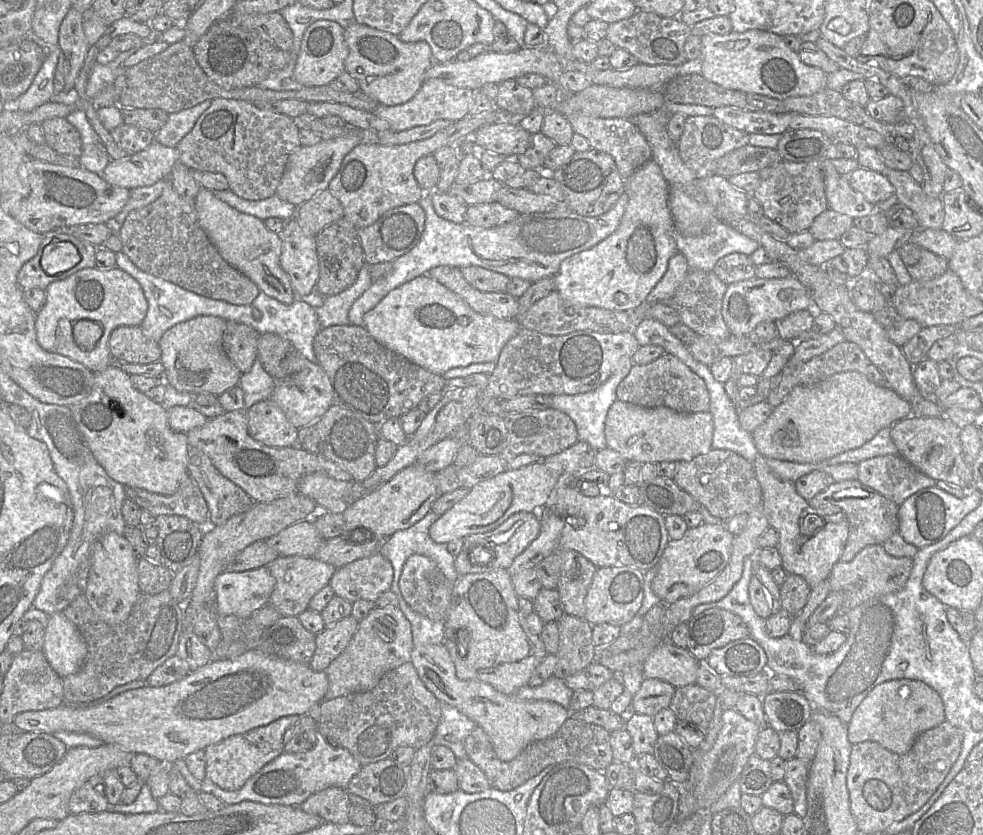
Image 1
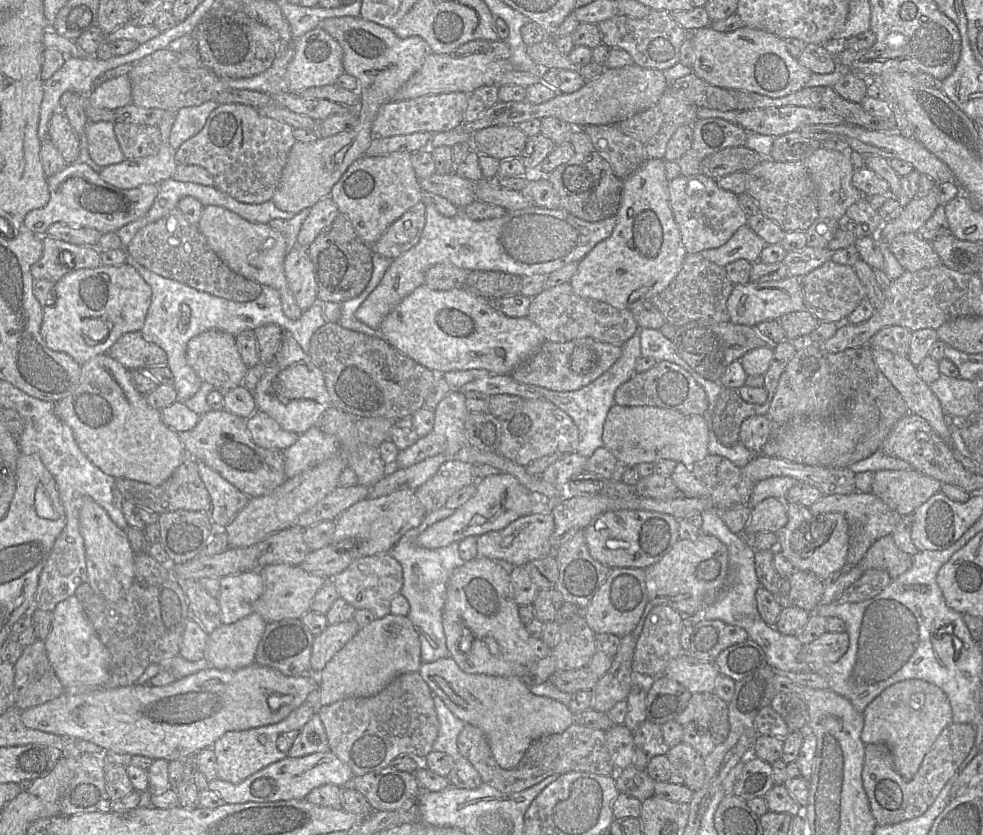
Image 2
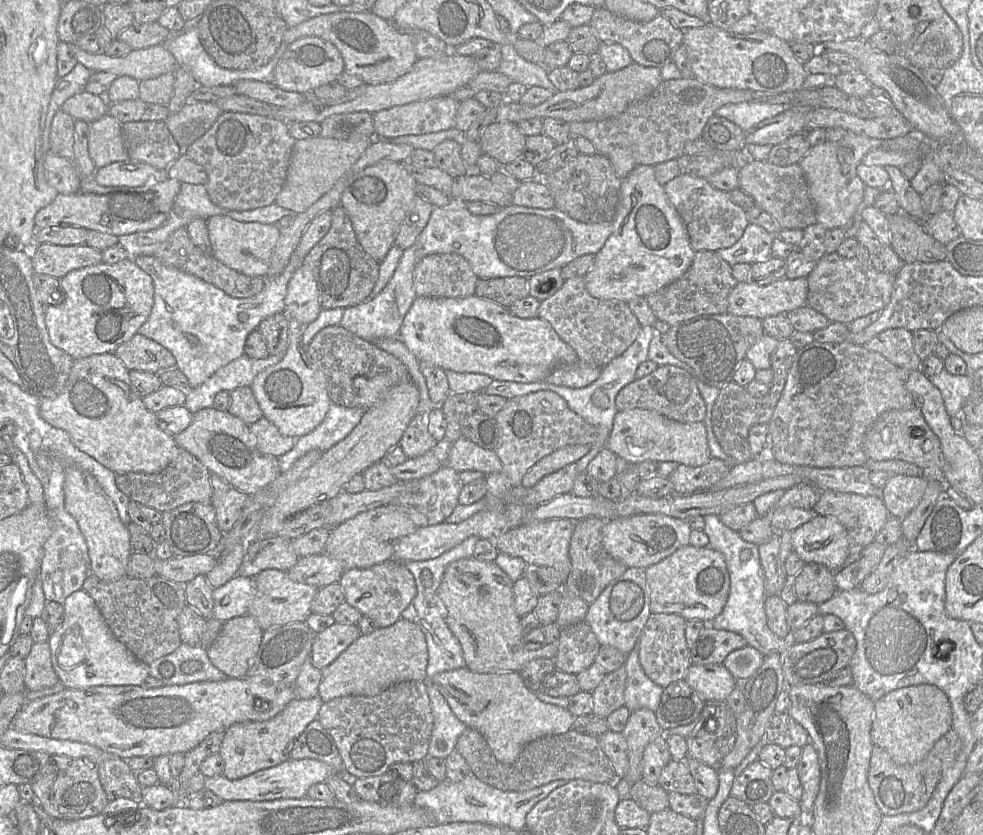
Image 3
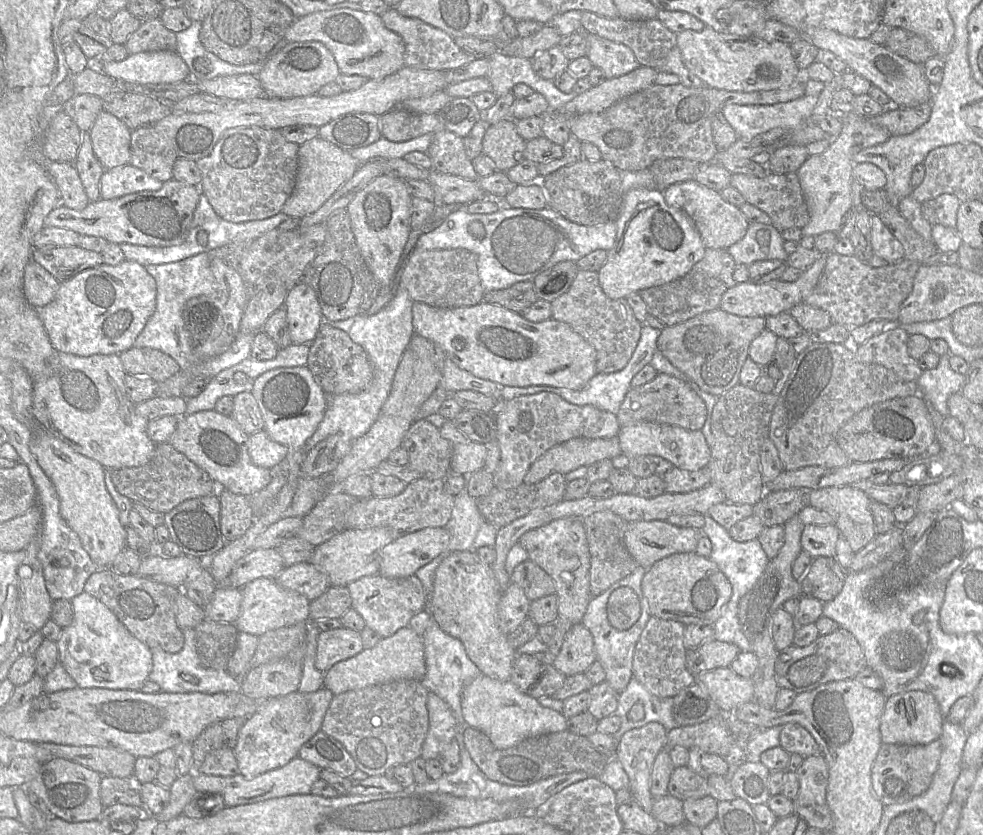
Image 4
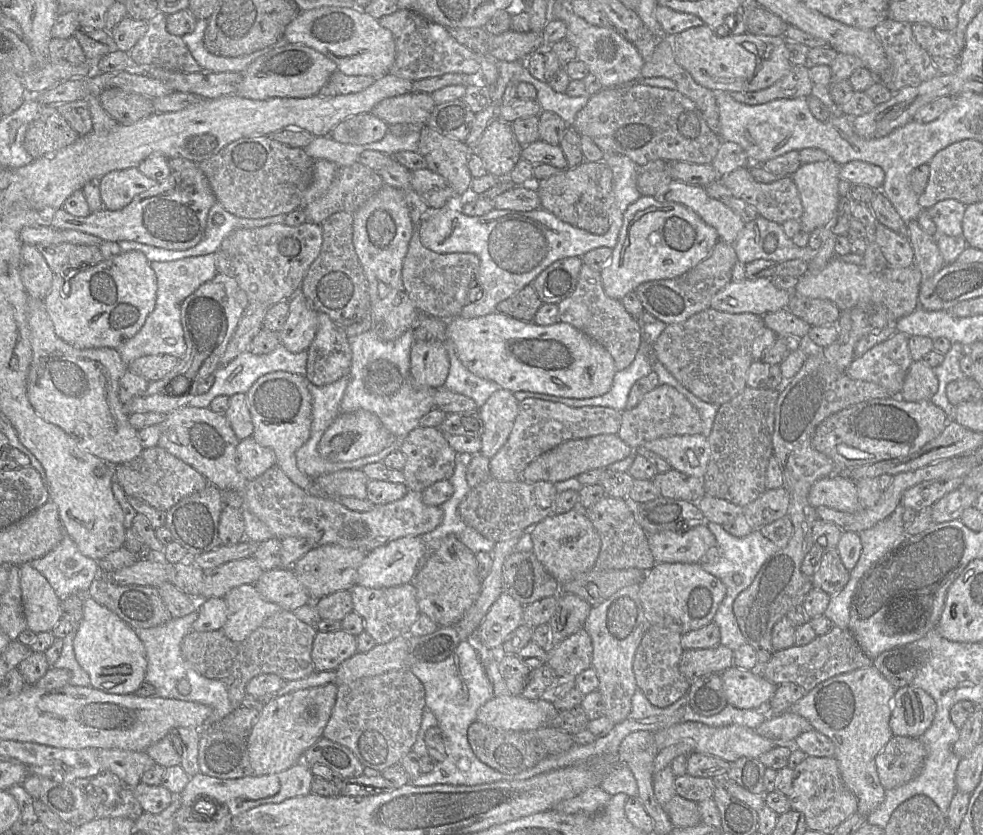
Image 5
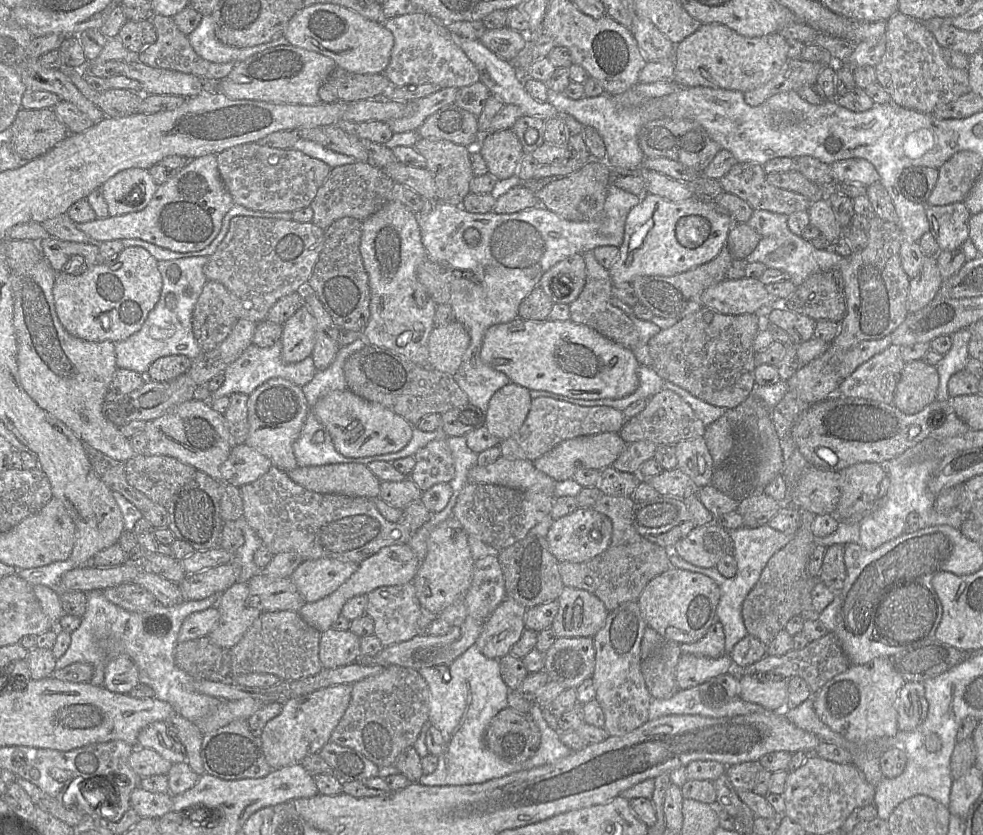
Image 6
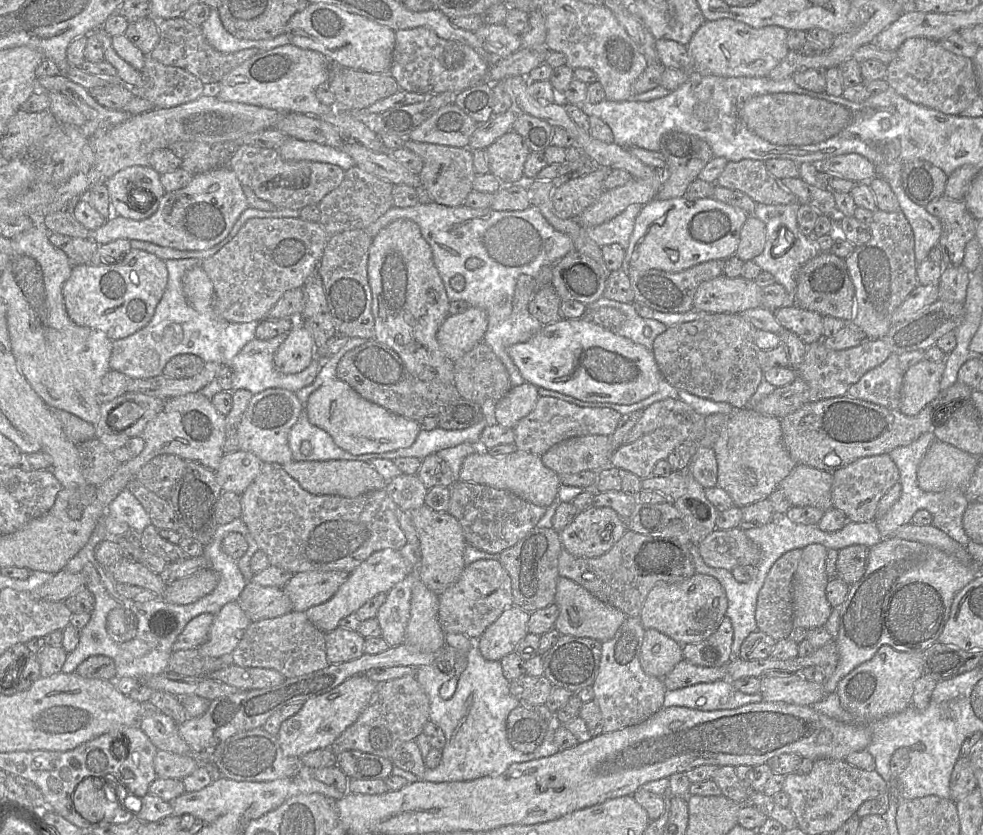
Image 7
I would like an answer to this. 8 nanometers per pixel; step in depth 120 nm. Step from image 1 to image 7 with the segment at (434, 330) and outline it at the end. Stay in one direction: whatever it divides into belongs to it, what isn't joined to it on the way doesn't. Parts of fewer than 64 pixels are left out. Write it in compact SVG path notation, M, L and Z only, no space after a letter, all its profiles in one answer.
M585 317L543 325L533 337L510 346L507 352L527 383L582 401L633 404L655 393L662 380L652 350Z

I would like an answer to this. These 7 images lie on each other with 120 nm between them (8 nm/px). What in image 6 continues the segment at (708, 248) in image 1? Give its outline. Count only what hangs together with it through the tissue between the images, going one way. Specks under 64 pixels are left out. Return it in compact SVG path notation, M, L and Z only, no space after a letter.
M754 210L747 224L759 235L760 240L757 247L750 253L745 261L747 264L754 263L761 256L768 255L769 251L781 246L782 235L785 229L794 237L801 239L800 236L793 234L787 226L788 216L777 214L766 210Z

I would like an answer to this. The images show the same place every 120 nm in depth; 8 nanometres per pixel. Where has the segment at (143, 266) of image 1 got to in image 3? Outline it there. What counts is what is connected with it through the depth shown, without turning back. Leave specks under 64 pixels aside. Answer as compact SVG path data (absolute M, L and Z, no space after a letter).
M185 227L176 230L166 241L161 243L153 256L167 266L194 275L203 281L223 290L234 298L249 298L258 294L266 284L266 277L250 277L229 268L212 254L205 253L191 240Z

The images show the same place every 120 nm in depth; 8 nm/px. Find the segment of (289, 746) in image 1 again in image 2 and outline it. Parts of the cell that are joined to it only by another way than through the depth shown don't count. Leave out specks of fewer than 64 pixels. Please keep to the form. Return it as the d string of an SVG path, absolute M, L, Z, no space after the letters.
M318 714L304 725L298 738L287 752L287 757L298 758L319 752L330 751L326 732Z

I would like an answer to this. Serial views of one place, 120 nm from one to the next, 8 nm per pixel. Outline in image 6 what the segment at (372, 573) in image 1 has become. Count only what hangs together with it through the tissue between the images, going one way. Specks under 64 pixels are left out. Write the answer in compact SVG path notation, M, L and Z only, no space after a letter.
M412 582L403 585L382 586L371 591L366 596L365 614L373 620L373 634L380 640L383 647L408 641L421 634L419 631L419 620L422 607Z

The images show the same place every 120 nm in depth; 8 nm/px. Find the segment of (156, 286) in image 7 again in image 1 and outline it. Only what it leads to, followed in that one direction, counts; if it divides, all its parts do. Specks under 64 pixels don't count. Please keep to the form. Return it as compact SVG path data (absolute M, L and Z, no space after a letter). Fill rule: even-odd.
M95 267L82 269L64 280L52 282L45 291L44 304L36 312L35 319L38 344L48 352L57 353L81 363L94 373L102 371L114 363L108 348L108 340L111 332L120 326L141 326L147 314L148 302L139 282L118 267L110 270L99 270ZM80 320L95 321L103 328L101 338L91 349L83 349L74 341L72 328Z

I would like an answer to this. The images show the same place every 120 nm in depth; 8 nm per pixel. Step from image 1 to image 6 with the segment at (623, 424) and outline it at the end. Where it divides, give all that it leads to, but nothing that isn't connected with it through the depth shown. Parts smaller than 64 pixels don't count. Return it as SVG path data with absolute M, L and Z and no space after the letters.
M703 437L681 441L674 446L677 469L686 474L699 489L709 486L714 463Z

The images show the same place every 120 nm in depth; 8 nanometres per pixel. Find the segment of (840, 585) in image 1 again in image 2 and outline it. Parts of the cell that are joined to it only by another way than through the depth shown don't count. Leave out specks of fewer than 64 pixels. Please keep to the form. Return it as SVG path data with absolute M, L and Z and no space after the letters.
M892 534L876 540L858 563L862 571L881 569L888 572L893 580L906 572L912 565L913 557L900 550Z

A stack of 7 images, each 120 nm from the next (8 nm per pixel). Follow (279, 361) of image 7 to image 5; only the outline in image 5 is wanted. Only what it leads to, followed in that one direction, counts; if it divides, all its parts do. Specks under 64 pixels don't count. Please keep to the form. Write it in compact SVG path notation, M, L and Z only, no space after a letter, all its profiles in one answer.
M301 291L296 292L288 303L287 319L278 333L281 344L292 353L307 351L317 331L318 312Z

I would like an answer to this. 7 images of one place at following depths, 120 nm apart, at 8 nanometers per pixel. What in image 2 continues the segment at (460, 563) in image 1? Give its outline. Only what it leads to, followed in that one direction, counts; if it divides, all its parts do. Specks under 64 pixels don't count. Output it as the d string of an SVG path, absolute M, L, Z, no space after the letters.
M531 511L520 516L504 529L492 531L477 537L477 557L494 561L506 561L515 566L525 566L528 562L554 554L550 537L554 531L551 513Z

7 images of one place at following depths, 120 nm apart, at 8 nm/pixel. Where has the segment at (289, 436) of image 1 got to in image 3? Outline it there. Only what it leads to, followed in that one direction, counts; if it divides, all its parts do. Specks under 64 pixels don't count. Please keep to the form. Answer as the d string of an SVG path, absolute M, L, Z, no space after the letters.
M264 416L249 425L249 428L256 438L257 449L265 455L280 457L289 452L296 441L293 437L282 435Z

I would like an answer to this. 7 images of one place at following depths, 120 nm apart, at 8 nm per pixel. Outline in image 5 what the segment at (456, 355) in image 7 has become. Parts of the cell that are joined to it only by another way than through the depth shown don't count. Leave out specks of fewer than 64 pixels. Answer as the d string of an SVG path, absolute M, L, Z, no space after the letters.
M413 343L410 352L410 375L416 387L443 387L449 368L450 361L444 343Z

